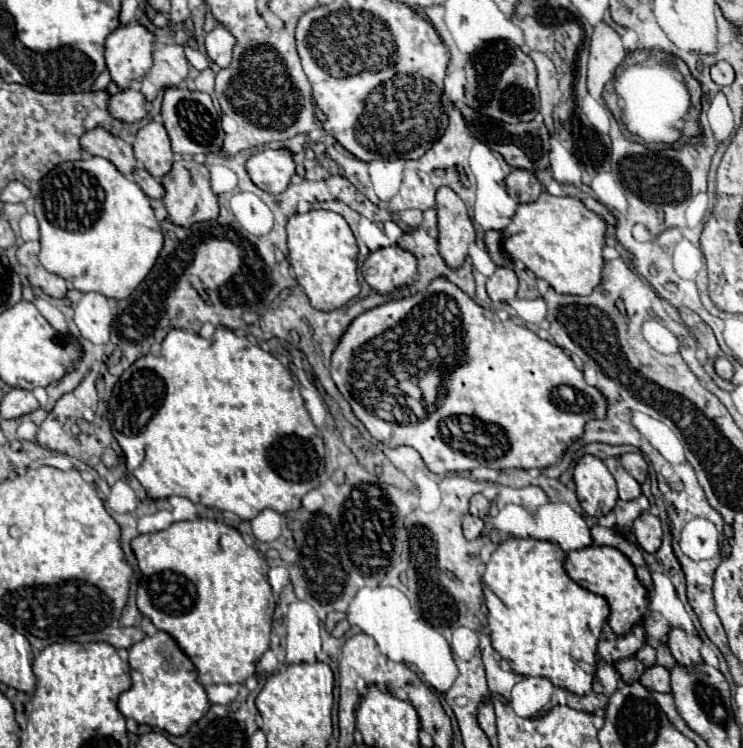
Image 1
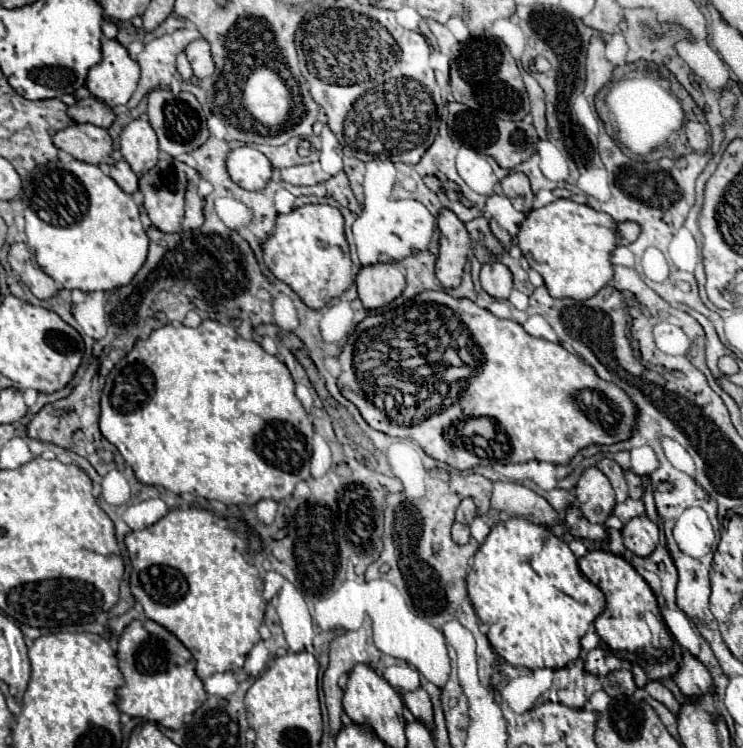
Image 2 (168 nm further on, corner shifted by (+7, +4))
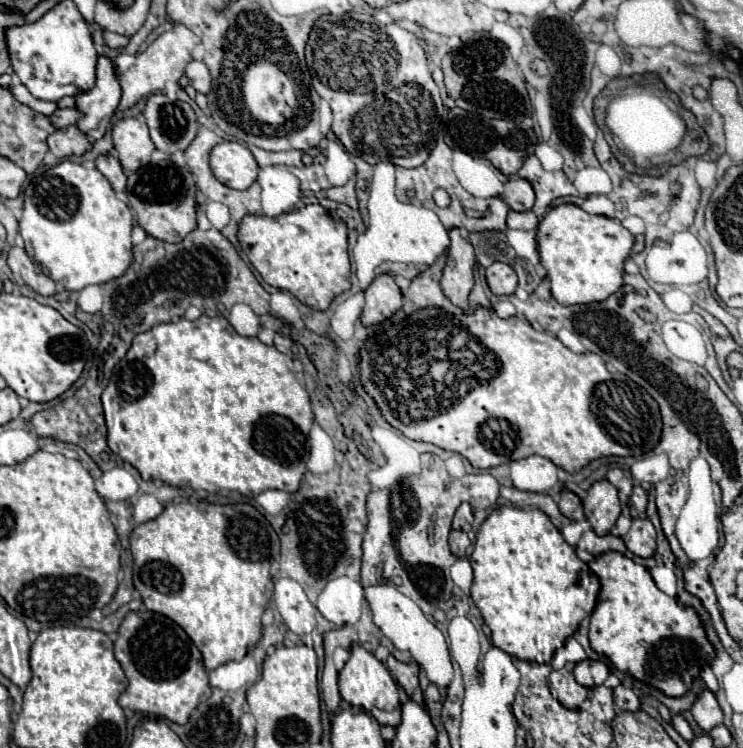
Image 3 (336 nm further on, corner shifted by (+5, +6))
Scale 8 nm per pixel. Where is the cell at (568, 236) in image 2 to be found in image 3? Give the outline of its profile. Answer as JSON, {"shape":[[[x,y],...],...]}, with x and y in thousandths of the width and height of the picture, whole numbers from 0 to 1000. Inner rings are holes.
{"shape":[[[773,273],[743,278],[724,302],[727,350],[738,364],[743,396],[759,406],[810,404],[837,385],[840,348],[848,342],[853,316],[829,294],[797,289]]]}

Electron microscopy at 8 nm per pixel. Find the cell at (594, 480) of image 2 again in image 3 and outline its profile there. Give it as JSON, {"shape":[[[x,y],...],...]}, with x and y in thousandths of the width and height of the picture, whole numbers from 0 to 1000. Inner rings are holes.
{"shape":[[[818,642],[802,644],[786,666],[786,690],[805,717],[816,717],[834,690],[834,668],[829,652]]]}

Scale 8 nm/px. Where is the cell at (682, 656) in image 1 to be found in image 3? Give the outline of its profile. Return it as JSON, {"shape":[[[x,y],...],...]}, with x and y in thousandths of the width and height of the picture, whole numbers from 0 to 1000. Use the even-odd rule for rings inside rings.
{"shape":[[[948,922],[937,933],[937,939],[931,944],[931,957],[945,979],[956,979],[961,971],[972,968],[972,949],[964,939],[964,930],[956,922]]]}

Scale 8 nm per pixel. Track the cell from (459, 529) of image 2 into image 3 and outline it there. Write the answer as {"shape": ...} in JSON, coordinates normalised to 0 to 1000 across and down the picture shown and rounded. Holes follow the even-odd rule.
{"shape":[[[608,709],[603,725],[606,725],[606,735],[608,735],[611,743],[616,743],[616,746],[627,743],[627,735],[630,735],[630,730],[633,730],[633,722],[630,722],[630,717],[627,717],[624,711]]]}

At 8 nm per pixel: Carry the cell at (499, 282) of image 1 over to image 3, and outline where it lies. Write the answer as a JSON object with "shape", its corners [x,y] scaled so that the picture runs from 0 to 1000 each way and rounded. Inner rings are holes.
{"shape":[[[665,350],[654,358],[654,377],[657,377],[662,393],[678,396],[678,393],[692,393],[694,382],[697,382],[697,369],[684,353]]]}

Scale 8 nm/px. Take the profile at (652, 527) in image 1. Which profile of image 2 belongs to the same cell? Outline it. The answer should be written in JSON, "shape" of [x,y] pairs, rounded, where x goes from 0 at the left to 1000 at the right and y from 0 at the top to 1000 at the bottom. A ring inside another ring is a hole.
{"shape":[[[872,690],[851,693],[840,709],[840,727],[859,743],[872,743],[886,727],[886,703]]]}

